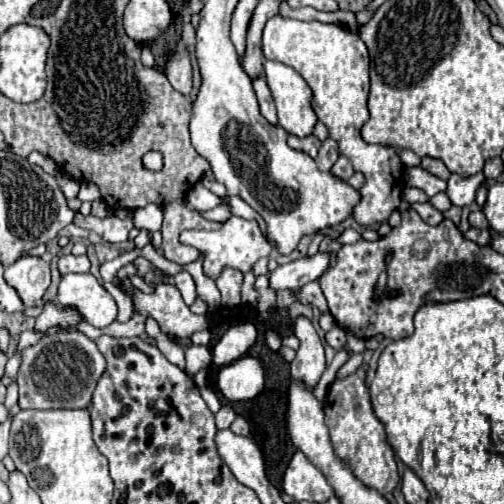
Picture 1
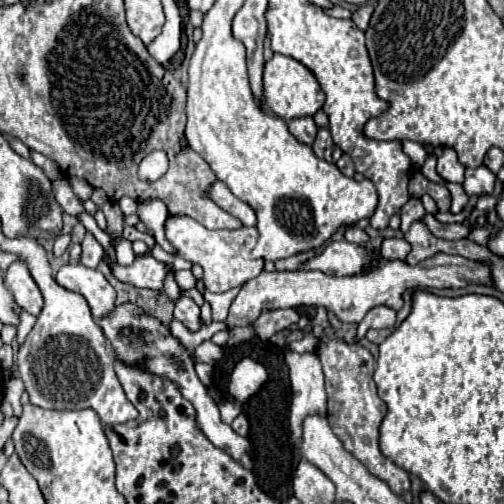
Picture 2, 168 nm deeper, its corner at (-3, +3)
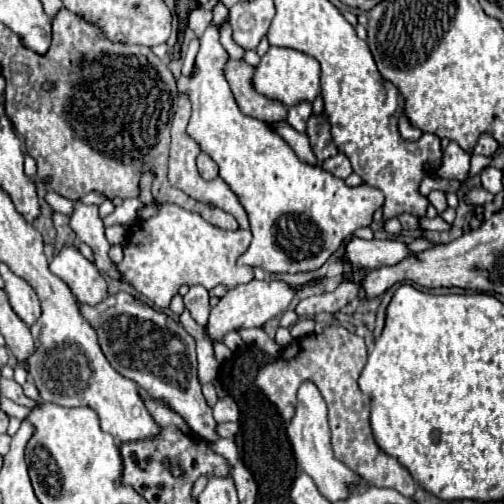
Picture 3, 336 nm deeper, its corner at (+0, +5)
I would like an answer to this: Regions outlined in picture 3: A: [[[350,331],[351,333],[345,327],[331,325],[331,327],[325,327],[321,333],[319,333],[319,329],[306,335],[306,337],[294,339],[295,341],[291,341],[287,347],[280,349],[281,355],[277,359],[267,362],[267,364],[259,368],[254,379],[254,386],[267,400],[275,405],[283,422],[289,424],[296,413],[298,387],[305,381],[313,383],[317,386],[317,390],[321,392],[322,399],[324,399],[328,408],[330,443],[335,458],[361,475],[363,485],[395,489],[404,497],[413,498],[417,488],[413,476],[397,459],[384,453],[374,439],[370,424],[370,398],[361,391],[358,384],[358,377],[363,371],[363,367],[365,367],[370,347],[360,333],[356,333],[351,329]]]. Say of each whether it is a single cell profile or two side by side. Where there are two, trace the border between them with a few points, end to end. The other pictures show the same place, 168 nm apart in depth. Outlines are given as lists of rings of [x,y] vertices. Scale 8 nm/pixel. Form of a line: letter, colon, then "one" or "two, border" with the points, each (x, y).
A: one

